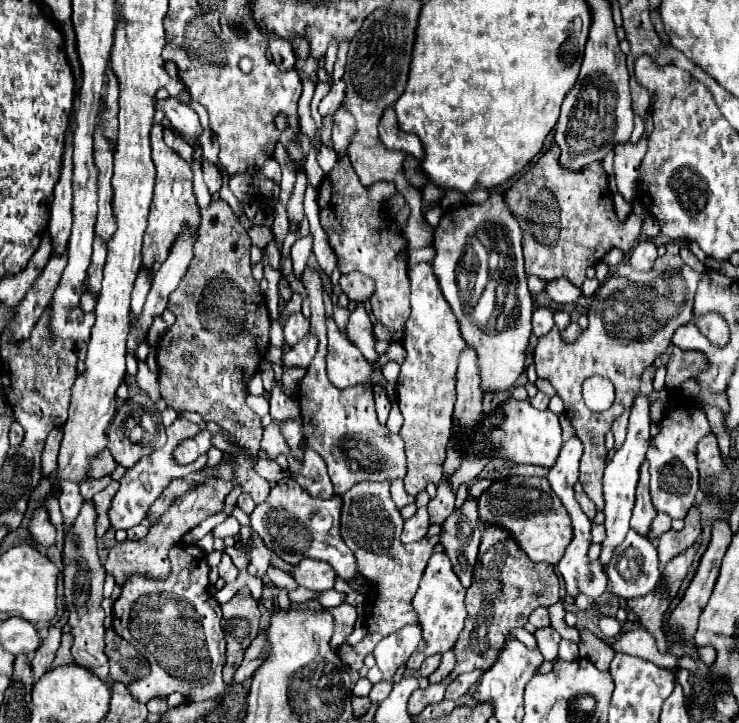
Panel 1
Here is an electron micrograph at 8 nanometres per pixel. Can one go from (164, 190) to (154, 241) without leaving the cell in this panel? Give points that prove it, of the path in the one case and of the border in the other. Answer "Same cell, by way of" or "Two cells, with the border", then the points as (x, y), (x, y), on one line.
Same cell, by way of (164, 209)

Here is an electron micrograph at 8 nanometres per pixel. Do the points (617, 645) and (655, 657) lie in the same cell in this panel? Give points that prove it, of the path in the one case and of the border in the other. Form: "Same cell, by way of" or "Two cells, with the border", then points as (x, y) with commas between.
Same cell, by way of (636, 647)

